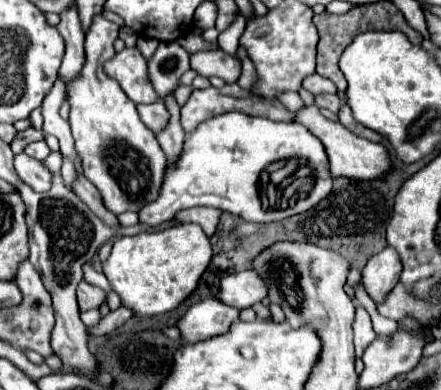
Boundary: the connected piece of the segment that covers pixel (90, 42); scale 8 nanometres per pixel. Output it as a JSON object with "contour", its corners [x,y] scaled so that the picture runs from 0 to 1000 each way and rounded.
{"contour":[[[234,41],[215,46],[206,62],[206,77],[193,92],[197,159],[179,200],[156,215],[156,318],[193,456],[229,492],[234,528],[270,554],[279,544],[315,544],[361,503],[379,441],[379,400],[356,369],[351,344],[315,308],[306,267],[279,241],[274,221],[234,190],[234,164],[261,138],[256,103],[265,87],[270,67]]]}

